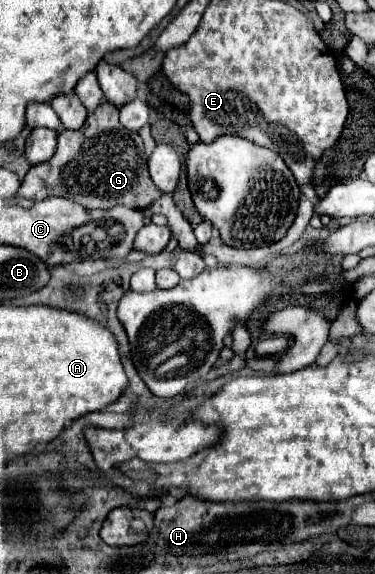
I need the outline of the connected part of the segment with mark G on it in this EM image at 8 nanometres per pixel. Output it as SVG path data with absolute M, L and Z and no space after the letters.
M102 101L100 107L88 115L84 127L76 131L66 129L58 135L58 149L52 159L30 167L16 195L34 201L60 195L86 209L110 209L116 205L144 209L152 205L162 191L150 181L140 135L120 125L118 107Z

